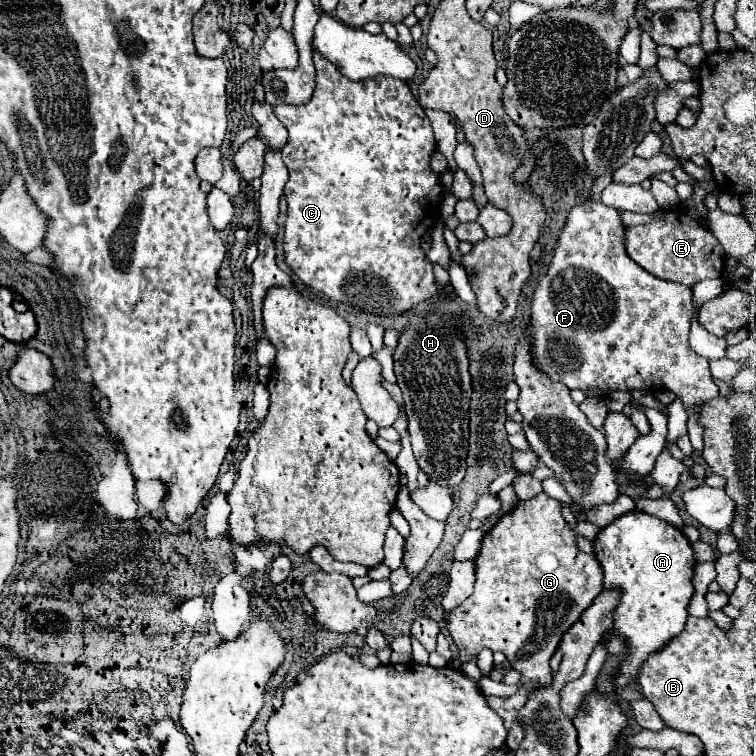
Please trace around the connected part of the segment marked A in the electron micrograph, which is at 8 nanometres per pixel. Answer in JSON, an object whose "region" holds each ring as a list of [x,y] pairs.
{"region":[[[631,511],[621,517],[617,517],[613,523],[603,527],[595,539],[595,557],[599,559],[603,573],[605,573],[605,587],[621,589],[623,597],[619,607],[615,609],[615,629],[627,639],[629,651],[627,651],[627,661],[621,667],[621,675],[617,677],[617,687],[625,687],[637,673],[647,655],[651,651],[657,651],[661,645],[665,645],[671,637],[679,635],[685,627],[685,621],[689,617],[687,607],[693,595],[693,567],[695,567],[695,557],[691,543],[687,537],[673,525],[665,523],[659,517],[647,515],[643,511]]]}

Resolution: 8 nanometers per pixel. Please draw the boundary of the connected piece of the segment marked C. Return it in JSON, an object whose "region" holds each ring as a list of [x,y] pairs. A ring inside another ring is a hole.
{"region":[[[313,51],[313,63],[317,69],[317,85],[313,91],[313,99],[307,105],[279,105],[275,115],[289,131],[289,139],[283,147],[283,161],[289,169],[289,181],[285,185],[285,197],[289,203],[287,209],[287,221],[285,221],[285,239],[283,239],[283,251],[285,251],[285,263],[293,269],[293,273],[315,291],[327,295],[333,301],[341,301],[347,305],[355,305],[363,313],[373,313],[381,317],[397,317],[405,313],[405,309],[413,309],[415,305],[427,301],[437,293],[433,265],[427,259],[421,239],[427,233],[427,229],[433,227],[435,219],[429,213],[439,213],[441,197],[445,197],[441,175],[431,169],[431,155],[437,149],[437,141],[431,129],[431,123],[425,115],[425,109],[419,105],[417,97],[411,93],[407,83],[397,78],[379,75],[366,81],[349,81],[333,63],[329,63],[319,51]]]}

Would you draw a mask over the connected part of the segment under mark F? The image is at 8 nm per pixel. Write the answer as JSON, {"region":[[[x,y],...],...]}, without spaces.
{"region":[[[585,201],[585,203],[581,203],[581,205],[571,209],[571,213],[567,217],[567,225],[559,235],[559,245],[555,249],[553,261],[549,265],[549,271],[547,271],[545,277],[541,277],[541,281],[537,285],[537,291],[535,291],[535,297],[533,297],[533,305],[531,305],[531,337],[533,337],[535,347],[537,347],[539,369],[543,369],[547,375],[551,375],[551,379],[565,383],[569,389],[581,389],[587,397],[593,397],[595,391],[603,395],[603,393],[609,393],[609,391],[615,391],[615,389],[629,391],[629,389],[653,389],[653,387],[659,387],[659,389],[673,391],[675,395],[679,395],[683,399],[683,405],[685,405],[685,409],[689,413],[687,427],[689,427],[691,445],[693,445],[695,451],[703,451],[703,437],[701,437],[703,433],[701,433],[701,427],[695,421],[693,407],[713,399],[713,395],[719,393],[719,389],[713,383],[713,377],[709,373],[709,361],[705,357],[697,355],[695,351],[691,351],[691,347],[689,347],[687,335],[689,335],[689,329],[691,329],[693,315],[697,311],[697,307],[693,303],[693,289],[687,287],[687,285],[679,285],[675,281],[663,281],[663,279],[647,273],[633,259],[629,259],[627,253],[623,251],[623,231],[625,231],[625,227],[619,221],[619,211],[613,209],[613,207],[603,205],[601,201]]]}

